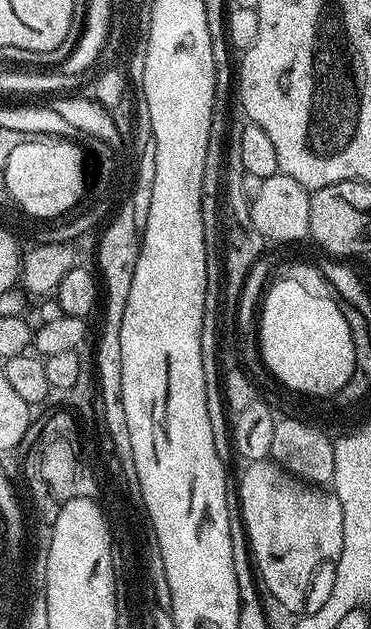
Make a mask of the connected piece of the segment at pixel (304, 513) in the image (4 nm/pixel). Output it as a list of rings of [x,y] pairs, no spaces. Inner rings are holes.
[[[269,458],[247,463],[245,467],[236,496],[242,506],[248,548],[261,583],[268,590],[273,590],[276,598],[287,600],[292,608],[308,612],[320,610],[320,606],[328,602],[328,594],[332,594],[332,582],[336,578],[336,566],[344,546],[344,510],[338,497],[333,491],[311,486],[290,475]]]

